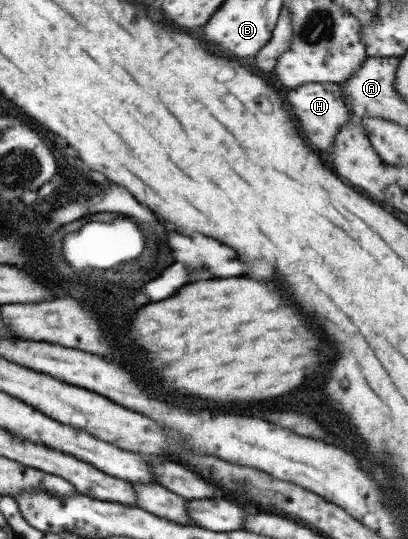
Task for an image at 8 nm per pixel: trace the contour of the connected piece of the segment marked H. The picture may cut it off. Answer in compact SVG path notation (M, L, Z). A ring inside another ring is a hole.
M331 82L323 83L306 83L297 87L297 89L289 89L285 93L285 101L291 107L291 113L297 119L299 131L303 133L303 137L307 139L309 145L317 147L317 149L329 149L333 143L333 135L337 130L349 119L354 116L343 104L342 89L340 84Z

